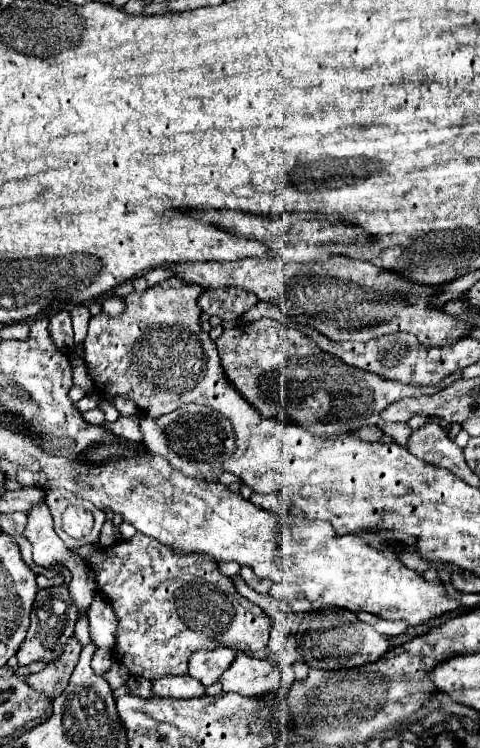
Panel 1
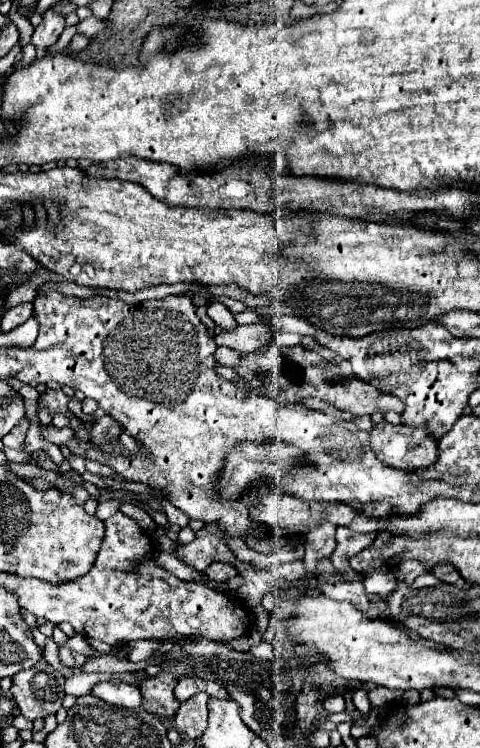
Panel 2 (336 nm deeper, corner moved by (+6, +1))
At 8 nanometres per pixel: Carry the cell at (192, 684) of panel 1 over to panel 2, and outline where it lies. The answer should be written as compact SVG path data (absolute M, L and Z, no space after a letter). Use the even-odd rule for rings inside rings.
M157 673L155 677L149 677L139 685L143 693L143 709L151 711L153 715L161 717L173 717L179 709L179 699L175 697L175 685L177 679L169 673Z

